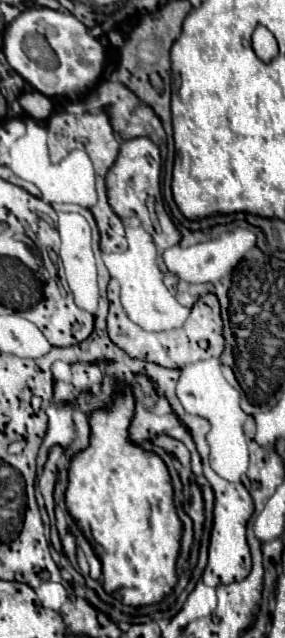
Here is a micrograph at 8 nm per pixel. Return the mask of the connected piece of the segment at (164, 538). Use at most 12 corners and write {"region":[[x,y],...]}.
{"region":[[134,400],[90,414],[66,508],[126,606],[176,586],[166,464]]}

